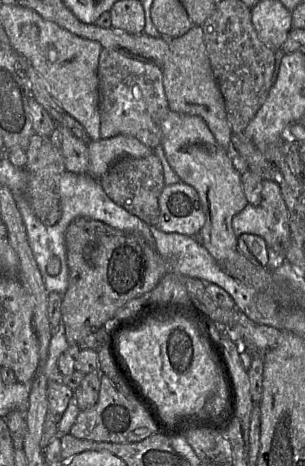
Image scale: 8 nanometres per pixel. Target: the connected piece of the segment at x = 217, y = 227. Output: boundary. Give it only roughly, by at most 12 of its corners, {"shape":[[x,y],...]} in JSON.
{"shape":[[169,111],[166,159],[198,193],[216,261],[238,249],[248,204],[231,151],[199,116]]}

